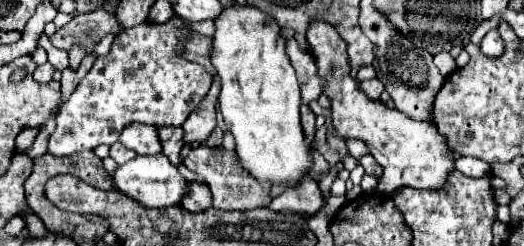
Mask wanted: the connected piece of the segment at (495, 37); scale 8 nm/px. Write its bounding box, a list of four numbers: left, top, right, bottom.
[481,29,503,57]

